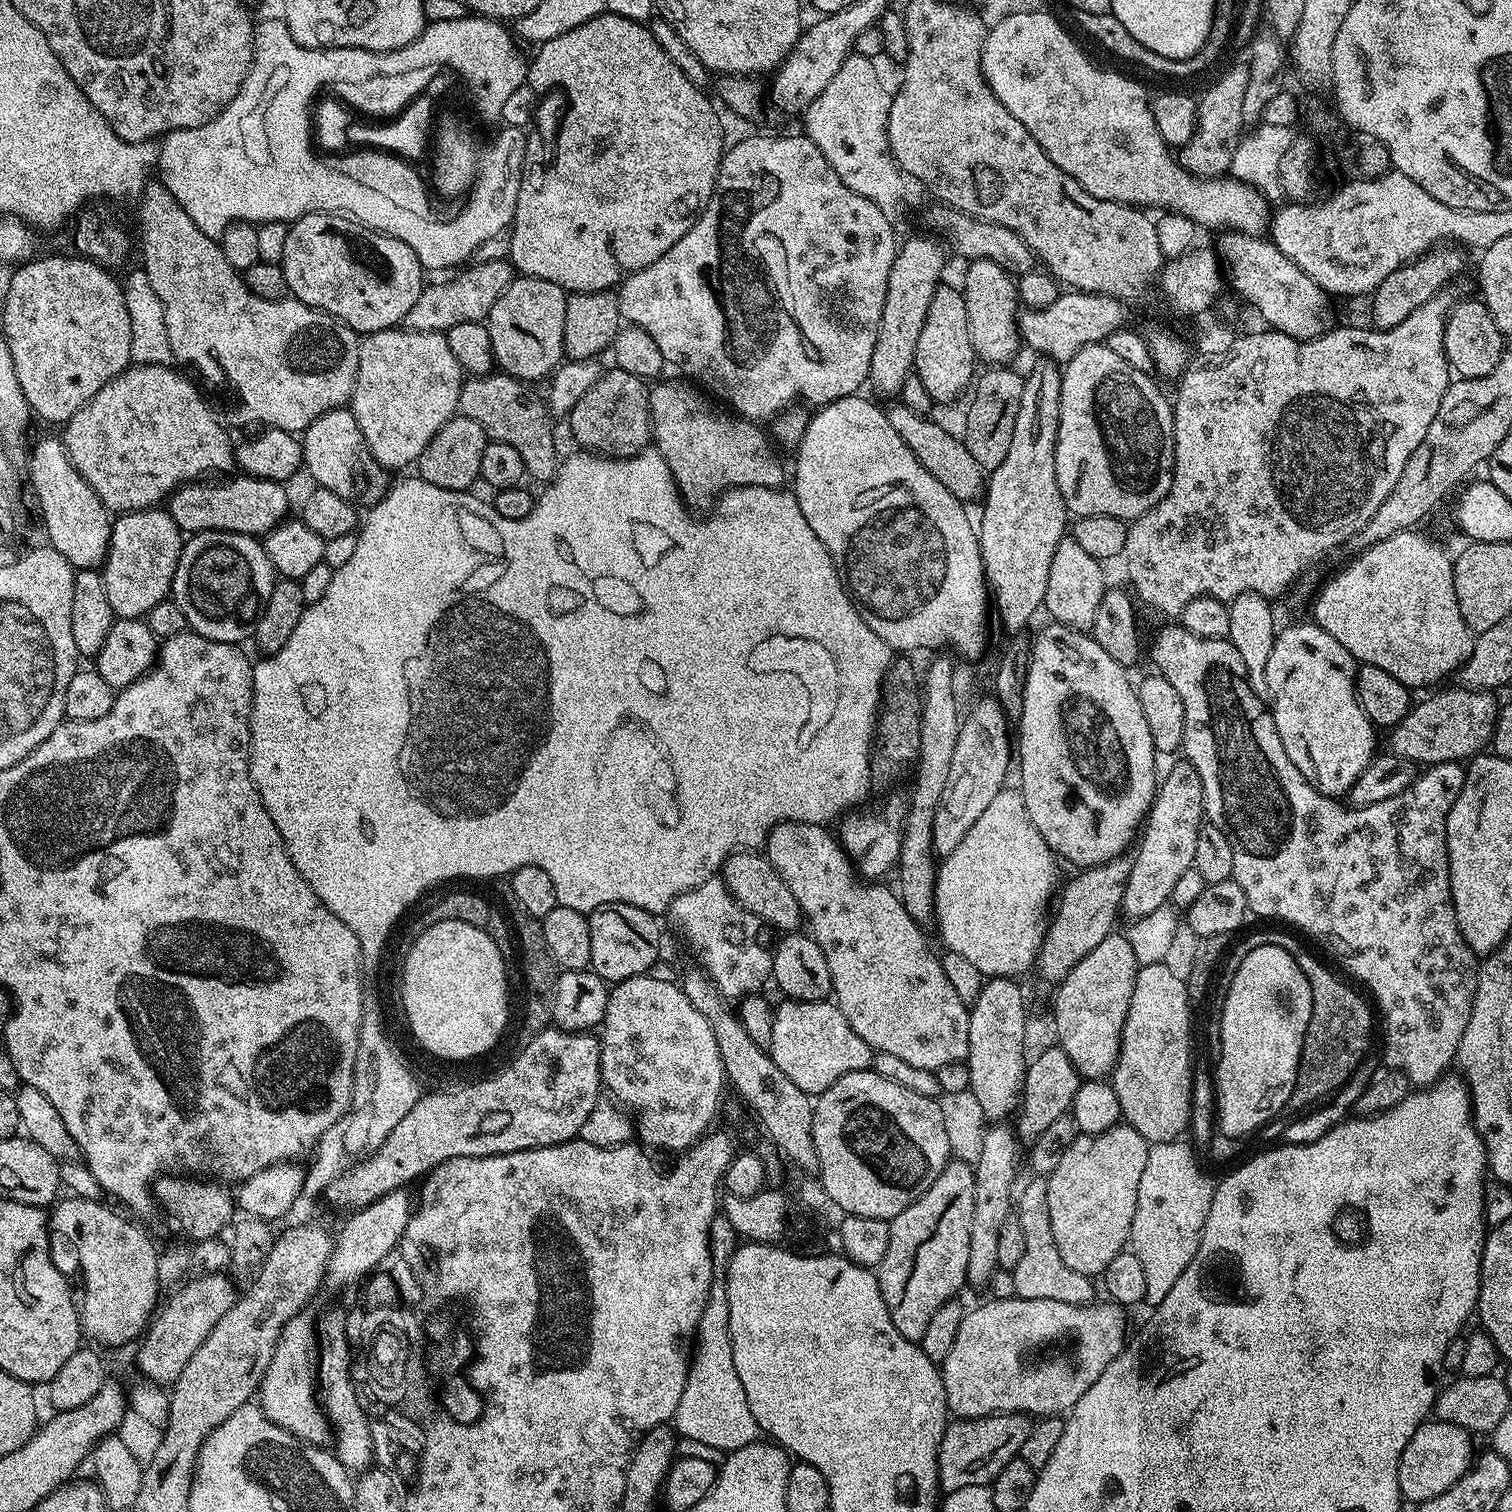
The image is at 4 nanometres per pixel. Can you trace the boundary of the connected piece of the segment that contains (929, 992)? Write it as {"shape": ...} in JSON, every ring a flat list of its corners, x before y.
{"shape":[[795,822,776,824,768,834,766,855,768,861,774,866,774,870,778,870,782,882,786,882,786,886,790,886,790,894,794,894,794,898,798,898,798,906,804,911,807,927,812,927,809,928,810,934,816,939,818,946,822,946,822,954,826,954,826,966,830,966,836,1007,842,1010,842,1014,846,1018,846,1022,850,1022,854,1034,858,1034,858,1038,862,1038,876,1052,895,1054,897,1058,903,1058,905,1062,910,1062,910,1066,922,1066,933,1070,947,1064,967,1061,968,1047,970,1046,970,1022,968,1021,970,1008,969,1005,962,1002,962,998,958,998,958,993,955,992,954,986,950,986,946,974,942,974,940,956,937,953,932,953,932,948,928,945,927,938,924,937,925,929,917,924,914,918,910,918,910,914,906,914,906,906,902,906,899,895,893,889,891,892,890,889,883,888,883,883,865,882,861,879,848,853,841,848,839,839,833,835,832,837,828,836,828,831,829,829,823,824,798,824]]}

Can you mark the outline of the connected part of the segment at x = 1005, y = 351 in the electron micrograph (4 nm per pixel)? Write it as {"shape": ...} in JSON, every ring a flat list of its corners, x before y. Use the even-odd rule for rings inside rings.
{"shape":[[973,260,964,272,962,291,966,302,966,314,970,318,971,342,977,361,988,366,1008,366,1022,349,1020,325,1018,323,1018,297,1016,280,1007,268,998,262]]}

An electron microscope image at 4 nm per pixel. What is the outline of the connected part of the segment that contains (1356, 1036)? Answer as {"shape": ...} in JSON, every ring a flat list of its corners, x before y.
{"shape":[[1268,932,1262,936,1262,940,1265,944,1277,944,1279,948,1285,948,1294,958,1294,962,1298,962,1302,974,1306,974,1306,982,1310,982,1312,991,1310,1022,1304,1035,1294,1090,1287,1102,1289,1109,1304,1110,1331,1097,1337,1089,1342,1088,1364,1056,1368,1055,1370,1052,1368,1039,1372,1036,1373,1009,1370,1004,1368,1009,1367,1002,1347,984,1349,983,1347,979,1339,980,1314,953,1308,952,1303,939,1295,940,1291,936,1293,933,1288,932]]}

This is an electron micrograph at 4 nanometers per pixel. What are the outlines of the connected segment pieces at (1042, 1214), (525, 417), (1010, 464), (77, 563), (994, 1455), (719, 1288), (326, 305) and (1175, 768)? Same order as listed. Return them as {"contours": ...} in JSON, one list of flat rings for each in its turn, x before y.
{"contours":[[[1032,1178,1024,1189,1019,1189,1018,1199,1014,1204,1014,1215,1018,1226,1022,1226,1022,1235,1026,1242,1022,1259,1018,1266,1011,1269,1014,1274,1014,1290,1019,1298,1050,1298,1050,1302,1067,1304,1091,1304,1097,1299,1096,1288,1091,1279,1078,1270,1070,1270,1054,1246,1054,1230,1050,1230,1050,1206,1046,1202,1048,1181,1044,1178]],[[489,374,486,376,474,376,465,379,463,386,458,394,458,412,459,415,470,418,482,426,482,430,488,436,489,441,497,440,506,442,522,454,525,473,541,482,547,482,556,475,558,467,558,455,556,456,556,436,552,433,553,417,550,415,549,406,543,399,540,400,532,392,527,392,525,385,512,376,503,374]],[[1048,358,1038,360,1038,364,1032,372,1024,379,1024,389,1022,390,1022,406,1018,406,1018,419,1014,421,1014,439,1010,441,1010,450,1006,453,1006,459,1002,461,1002,466,991,469,986,480,986,491,982,497,984,504,984,517,978,520,978,535,980,538,980,553,984,563,984,576,988,579,988,592,991,603,994,605,994,612,1000,615,1000,620,1004,623,1004,628,1008,634,1020,634,1025,631,1024,626,1031,622,1032,615,1043,609,1046,598,1046,582,1050,582,1050,562,1054,562,1054,550,1058,550,1058,542,1065,539,1066,529,1070,524,1070,513,1064,506,1064,499,1058,490,1058,478,1054,470,1054,450,1056,449,1056,439,1058,438,1058,414,1060,413,1060,399,1062,398,1061,378,1062,372,1059,365]],[[48,436,45,440,40,440,32,448,32,457,28,460,28,476,32,479,32,488,36,491,36,500,40,503,40,508,44,511,44,528,48,531,47,543,66,562,70,562,73,569,95,568,99,569,104,560,108,557,108,543,112,533,112,520,107,508,94,494,94,490,82,478,82,474,73,466,68,457,68,451,64,448,63,439]],[[999,1412,997,1416,983,1416,973,1420,953,1419,942,1434,938,1450,936,1479,941,1493,962,1490,962,1486,991,1485,1006,1466,1017,1459,1022,1442,1030,1434,1033,1421,1019,1412]],[[717,1214,710,1222,708,1241,712,1255,710,1298,696,1327,696,1352,694,1348,694,1357,686,1378,686,1390,682,1390,682,1398,674,1417,674,1428,681,1437,684,1435,686,1439,704,1448,717,1448,720,1454,727,1454,747,1444,757,1443,762,1433,756,1414,750,1410,750,1402,746,1402,746,1390,742,1390,742,1378,738,1378,738,1366,730,1342,728,1264,738,1247,738,1235,724,1214]],[[315,212,314,214,306,214,300,220,295,221,289,227,286,234,286,247,282,250,282,258,279,262,280,269,284,271,284,277,288,283,288,291,297,300,301,300,306,306,317,308,320,312,328,312,331,316,343,322,347,328,352,329,357,334,367,334,369,332,381,332,387,328,397,327,401,322,407,321,410,306,414,306,414,301,418,299,418,294,422,294,422,290,426,286,426,270,418,262,418,258,414,254,414,250,410,250,410,246,406,246,406,242,402,242,398,238,390,238,386,233,380,232,377,228,367,228,365,224,359,220,353,220,343,214,335,212]],[[1187,758,1176,759,1180,760,1169,766,1165,776,1163,773,1156,799,1148,809,1148,815,1142,825,1142,835,1135,849,1136,856,1131,857,1132,869,1120,907,1123,915,1132,916,1133,921,1142,919,1171,901,1178,878,1182,878,1182,874,1186,874,1186,870,1192,867,1198,830,1206,820,1202,778,1198,778,1198,770,1194,770]]]}

